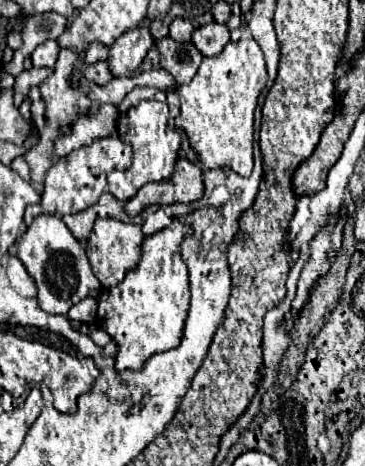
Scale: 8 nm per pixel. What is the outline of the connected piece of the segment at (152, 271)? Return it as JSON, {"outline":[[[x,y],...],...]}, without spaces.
{"outline":[[[173,219],[167,229],[145,237],[139,265],[131,269],[119,285],[99,295],[97,325],[105,329],[119,347],[115,357],[117,371],[139,371],[151,355],[179,347],[191,301],[187,265],[181,259],[181,241],[191,233],[193,229],[189,225]]]}

